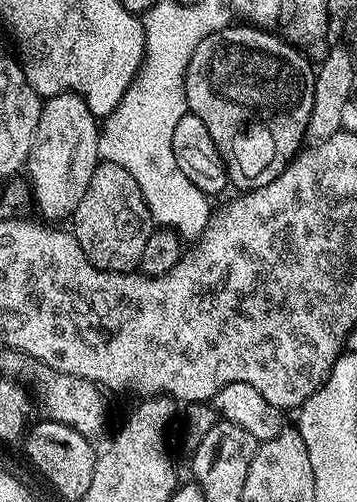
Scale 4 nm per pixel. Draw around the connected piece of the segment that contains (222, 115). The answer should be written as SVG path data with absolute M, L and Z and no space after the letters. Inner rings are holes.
M254 25L234 26L221 27L196 45L186 70L186 106L189 114L204 121L204 129L208 129L226 165L227 180L243 193L276 180L298 155L306 139L308 117L312 117L316 71L293 42L277 39L274 33Z

